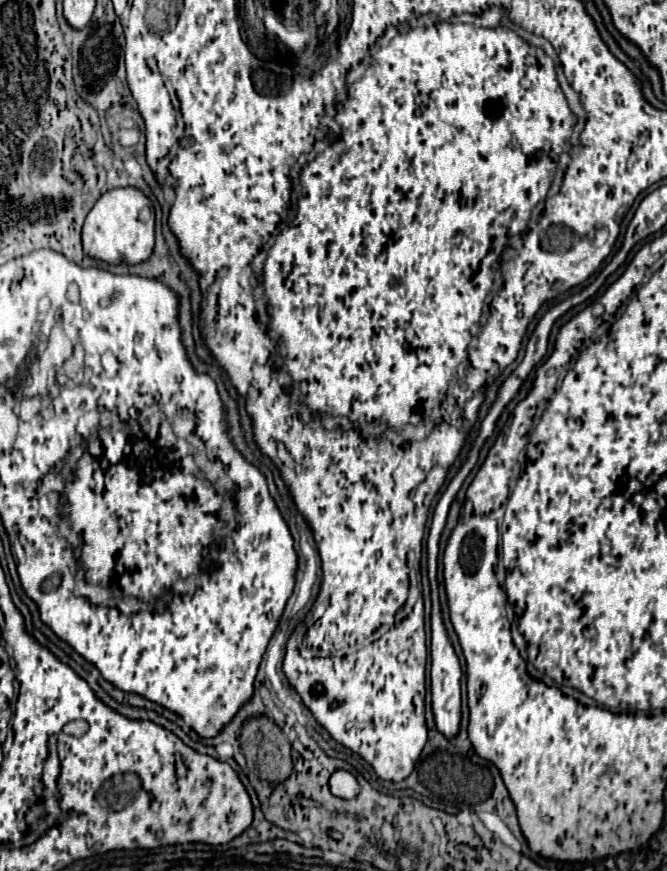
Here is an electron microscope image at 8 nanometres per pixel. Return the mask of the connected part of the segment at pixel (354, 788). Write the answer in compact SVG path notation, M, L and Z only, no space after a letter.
M338 770L330 778L330 790L338 798L354 798L358 794L358 782L350 772Z

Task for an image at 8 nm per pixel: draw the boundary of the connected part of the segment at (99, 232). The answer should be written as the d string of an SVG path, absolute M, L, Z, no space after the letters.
M130 186L104 192L84 220L82 248L84 248L86 256L108 262L108 264L118 264L120 260L124 260L126 264L144 262L152 254L152 248L154 248L154 208L152 208L152 202L144 196L144 192L140 192L138 188L130 188Z

